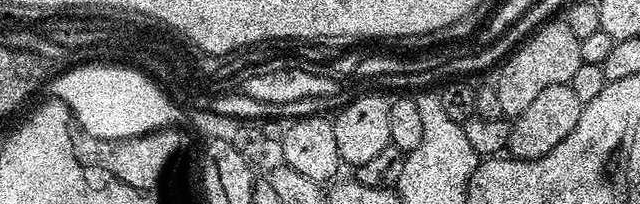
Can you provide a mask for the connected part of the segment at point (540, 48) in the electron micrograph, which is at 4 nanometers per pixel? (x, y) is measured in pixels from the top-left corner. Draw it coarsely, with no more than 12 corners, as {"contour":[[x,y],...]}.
{"contour":[[566,19],[538,27],[498,65],[504,117],[570,84],[581,46]]}

